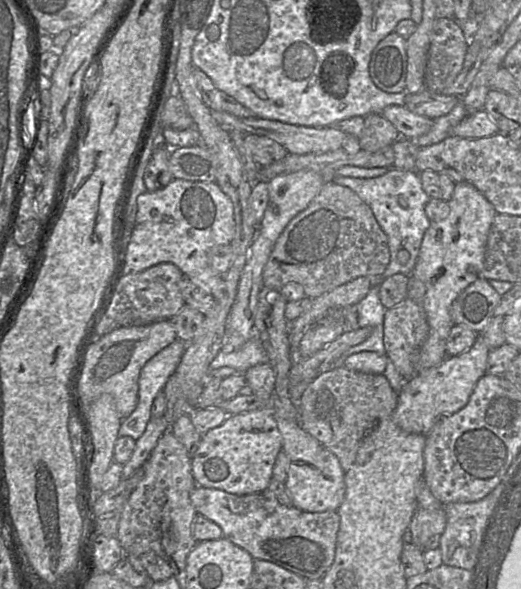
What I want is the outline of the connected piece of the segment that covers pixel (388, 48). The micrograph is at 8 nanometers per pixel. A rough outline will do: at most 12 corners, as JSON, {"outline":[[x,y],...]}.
{"outline":[[406,39],[374,48],[369,74],[387,93],[406,89]]}

